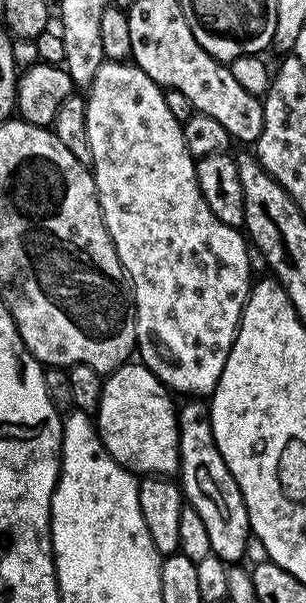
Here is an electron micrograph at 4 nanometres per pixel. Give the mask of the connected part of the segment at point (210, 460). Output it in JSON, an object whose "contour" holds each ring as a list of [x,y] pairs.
{"contour":[[[193,397],[180,404],[177,432],[181,454],[179,486],[184,502],[193,507],[195,513],[199,513],[199,518],[207,529],[207,538],[211,540],[213,554],[226,565],[240,564],[245,559],[247,541],[251,537],[249,510],[231,469],[227,469],[227,461],[223,461],[223,453],[219,453],[215,445],[209,409],[200,398]]]}

